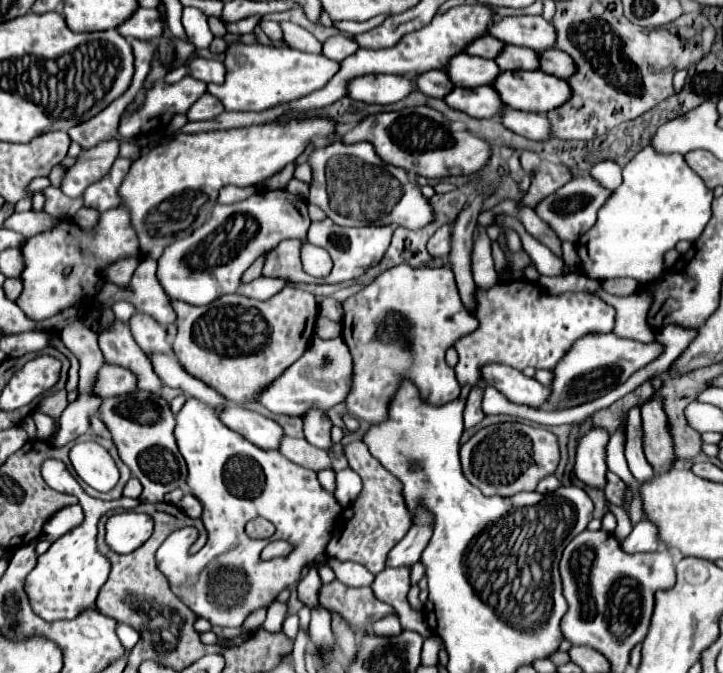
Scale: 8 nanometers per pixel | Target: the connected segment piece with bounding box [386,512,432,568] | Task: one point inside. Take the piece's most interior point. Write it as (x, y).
(406, 553)

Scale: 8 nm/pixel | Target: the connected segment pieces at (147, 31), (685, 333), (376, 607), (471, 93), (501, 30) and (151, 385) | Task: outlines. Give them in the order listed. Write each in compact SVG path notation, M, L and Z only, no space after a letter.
M138 8L136 14L132 14L132 18L128 18L128 22L122 22L118 26L118 32L124 38L160 38L162 34L162 22L160 22L160 14L158 10L148 10L148 8Z
M666 326L662 332L656 334L656 340L664 344L664 354L656 358L656 362L648 364L648 372L652 374L662 374L670 368L670 364L688 348L692 338L696 336L696 330L686 330L680 326Z
M338 580L322 586L320 604L342 614L342 618L360 632L366 632L366 626L394 612L392 606L374 598L372 588L352 588Z
M476 86L476 88L452 88L452 94L444 96L444 102L460 112L466 112L474 118L492 118L502 112L502 102L492 90L492 86Z
M496 16L488 34L504 44L532 48L542 52L556 42L556 30L542 16Z
M116 320L108 332L102 332L98 336L98 342L108 364L124 366L132 370L132 374L136 374L138 390L146 390L152 394L160 392L162 382L160 378L156 378L146 354L140 350L140 346L136 346L130 328L126 328L126 324Z

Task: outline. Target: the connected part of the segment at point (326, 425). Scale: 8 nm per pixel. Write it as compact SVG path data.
M308 410L308 414L304 414L302 422L304 422L304 438L312 446L322 448L322 450L328 450L332 446L332 440L330 440L332 422L322 410Z

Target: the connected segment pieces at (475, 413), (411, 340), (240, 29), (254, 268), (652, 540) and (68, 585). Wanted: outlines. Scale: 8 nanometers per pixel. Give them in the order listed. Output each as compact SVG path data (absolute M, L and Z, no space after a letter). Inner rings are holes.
M480 380L476 386L472 386L470 398L468 398L468 402L466 402L466 410L464 410L464 430L474 428L474 426L480 424L482 418L484 418L484 412L482 412L482 408L480 408L482 386L486 386L484 380Z
M408 264L394 266L392 270L386 270L376 280L372 280L366 288L350 296L344 304L344 320L342 320L342 338L346 346L350 348L354 368L352 368L352 390L346 398L346 410L354 416L364 418L370 424L378 424L388 416L388 402L392 394L396 392L396 386L402 378L412 380L420 394L430 404L446 404L454 400L460 394L460 384L456 384L454 368L446 364L444 354L454 342L478 328L478 320L464 310L464 304L460 302L454 274L450 266L440 268L412 268Z
M254 15L244 20L238 20L234 24L226 24L227 32L230 34L248 34L259 24L260 16Z
M260 256L246 272L244 272L244 276L242 276L242 284L248 284L248 282L252 282L252 280L256 280L260 274L262 274L262 266L264 266L264 256Z
M646 518L640 520L632 532L628 534L628 538L624 538L622 542L622 550L628 554L636 554L636 552L654 552L658 548L658 530L652 522L648 522Z
M58 460L44 462L42 478L50 488L56 488L58 492L78 496L80 506L84 508L84 522L78 528L64 534L62 538L58 538L56 542L52 542L50 548L42 556L38 556L36 568L26 576L24 590L28 594L32 610L40 618L44 618L48 622L72 620L72 618L80 616L84 610L94 608L94 602L98 598L100 586L104 586L104 582L108 580L108 574L110 574L110 562L96 550L96 526L98 526L98 520L106 512L116 510L116 508L132 510L132 508L136 508L140 504L140 500L132 500L132 498L122 496L120 500L104 502L104 500L92 498L82 490L82 486L76 482L76 478L72 478L66 464L58 462Z

